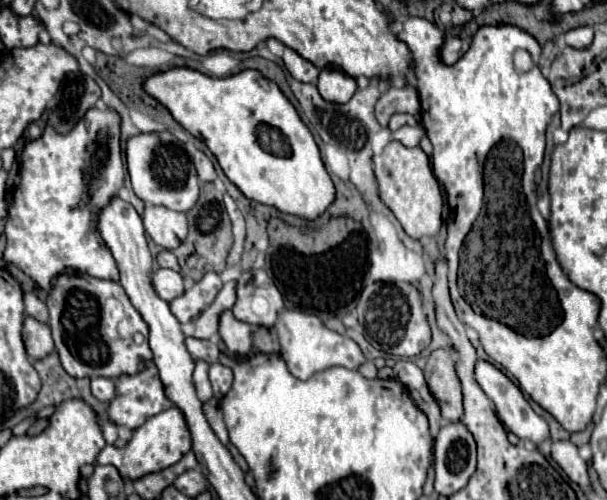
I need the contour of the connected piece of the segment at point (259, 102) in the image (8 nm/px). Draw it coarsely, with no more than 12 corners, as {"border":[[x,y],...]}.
{"border":[[259,70],[145,78],[247,198],[335,200],[313,134]]}

